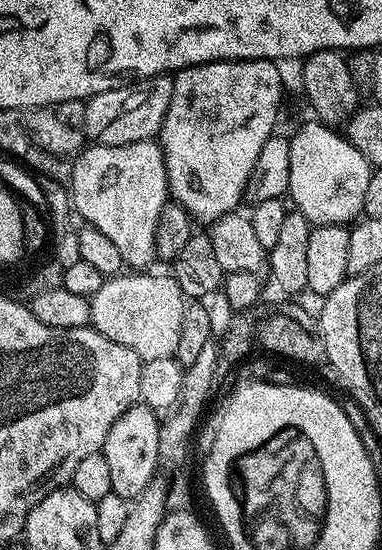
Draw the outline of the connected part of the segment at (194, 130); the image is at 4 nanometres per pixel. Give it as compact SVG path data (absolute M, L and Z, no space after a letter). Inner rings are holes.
M220 60L214 64L196 64L190 68L183 68L173 76L171 90L171 106L167 106L165 121L159 133L159 143L165 155L167 176L169 178L169 194L176 203L187 209L194 221L212 222L227 213L234 211L243 200L245 184L249 181L251 170L255 166L255 158L259 158L259 150L263 150L263 142L274 135L277 124L277 111L281 108L281 72L276 63L271 60Z

